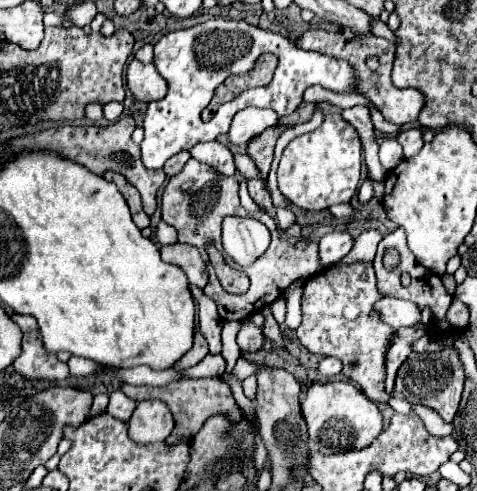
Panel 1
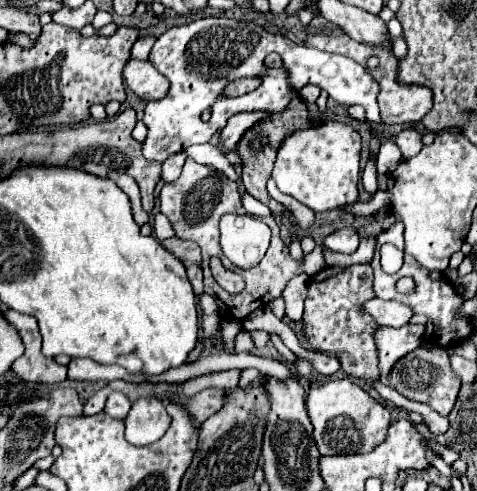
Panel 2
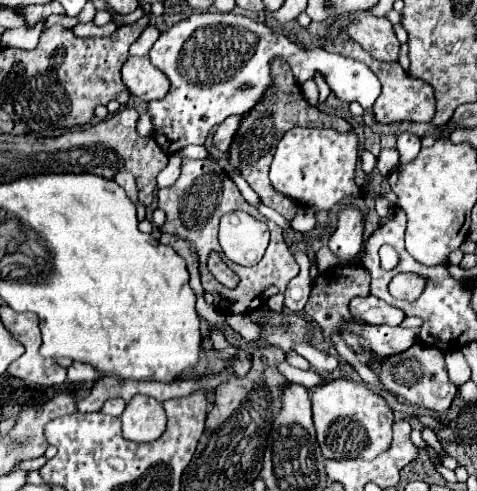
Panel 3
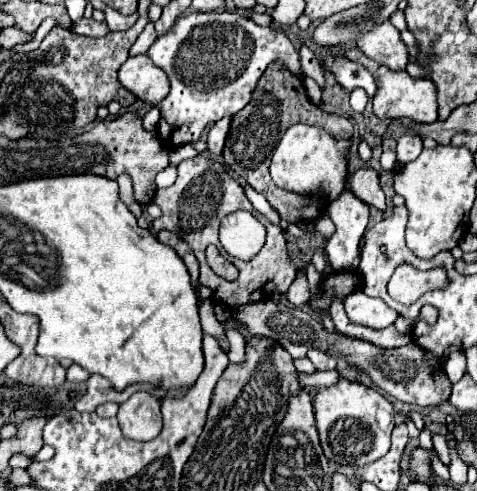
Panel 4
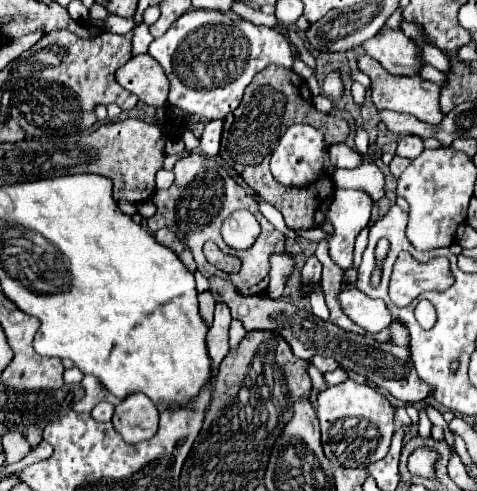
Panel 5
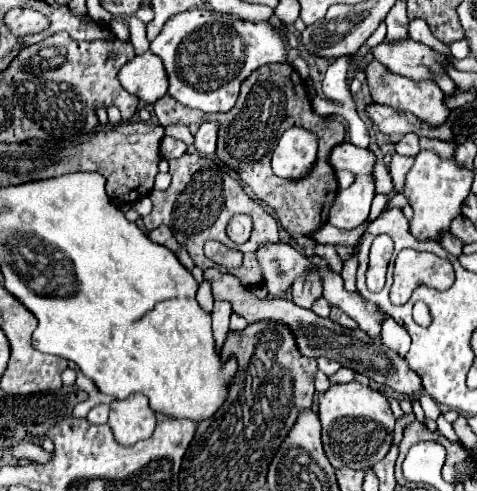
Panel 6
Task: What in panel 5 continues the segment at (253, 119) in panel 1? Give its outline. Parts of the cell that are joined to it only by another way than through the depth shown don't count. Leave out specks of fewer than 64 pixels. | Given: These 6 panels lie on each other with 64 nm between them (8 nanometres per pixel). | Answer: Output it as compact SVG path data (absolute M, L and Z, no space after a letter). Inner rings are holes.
M222 120L208 122L200 136L200 152L206 156L216 156L220 148L220 134L222 134Z

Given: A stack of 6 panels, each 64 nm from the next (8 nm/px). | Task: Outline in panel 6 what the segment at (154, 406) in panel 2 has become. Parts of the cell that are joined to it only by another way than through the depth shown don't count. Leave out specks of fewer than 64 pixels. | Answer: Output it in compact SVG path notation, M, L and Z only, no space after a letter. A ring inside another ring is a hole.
M130 394L124 400L112 400L108 426L112 428L118 444L132 446L152 436L156 428L156 416L148 408L148 398L144 394Z

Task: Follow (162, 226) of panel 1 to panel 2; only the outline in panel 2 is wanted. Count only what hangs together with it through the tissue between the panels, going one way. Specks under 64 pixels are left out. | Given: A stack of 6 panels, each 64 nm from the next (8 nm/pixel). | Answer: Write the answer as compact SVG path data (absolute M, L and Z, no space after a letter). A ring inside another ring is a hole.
M160 212L154 216L154 232L156 232L156 238L158 240L164 240L164 238L174 236L174 230L172 230L168 218L164 214L160 214Z

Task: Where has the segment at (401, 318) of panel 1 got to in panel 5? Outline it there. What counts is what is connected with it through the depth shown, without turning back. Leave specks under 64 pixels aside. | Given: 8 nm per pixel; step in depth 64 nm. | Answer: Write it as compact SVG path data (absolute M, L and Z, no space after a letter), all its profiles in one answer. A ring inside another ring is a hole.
M354 288L354 294L340 292L338 302L340 302L344 314L350 320L354 320L360 328L364 328L368 334L380 332L392 322L392 316L390 316L386 304L382 300L372 300L372 298L364 296L362 292L358 292L358 288Z

